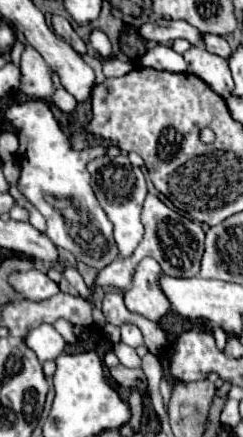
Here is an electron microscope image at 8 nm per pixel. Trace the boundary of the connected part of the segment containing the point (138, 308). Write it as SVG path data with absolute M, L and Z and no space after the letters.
M152 257L142 259L134 273L132 287L124 293L126 307L150 321L160 321L160 317L164 317L170 309L170 301L160 287L160 277L162 269L158 261L154 261Z

